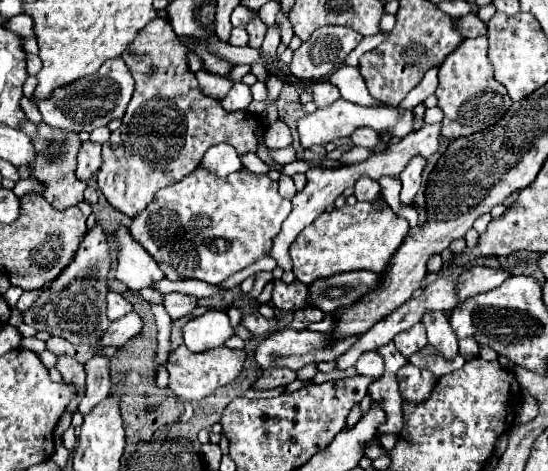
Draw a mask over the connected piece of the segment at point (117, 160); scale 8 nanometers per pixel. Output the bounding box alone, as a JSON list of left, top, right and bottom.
[97,18,261,218]

